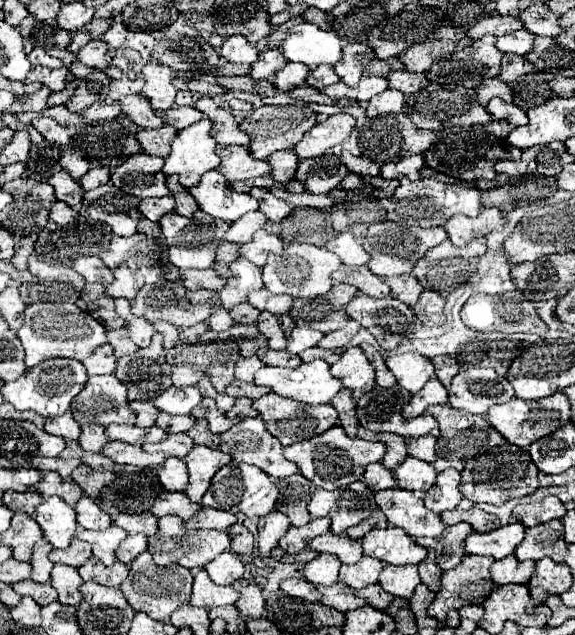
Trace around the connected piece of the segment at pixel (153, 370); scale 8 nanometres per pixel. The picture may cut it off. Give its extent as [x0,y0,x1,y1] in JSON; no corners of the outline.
[115,333,171,401]

